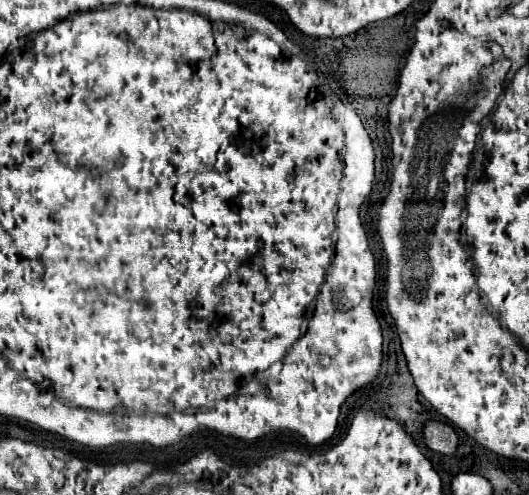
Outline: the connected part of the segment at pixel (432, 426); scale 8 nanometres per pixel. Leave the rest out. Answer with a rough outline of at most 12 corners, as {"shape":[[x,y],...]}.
{"shape":[[438,421],[424,427],[432,451],[454,455],[458,449],[456,431]]}

